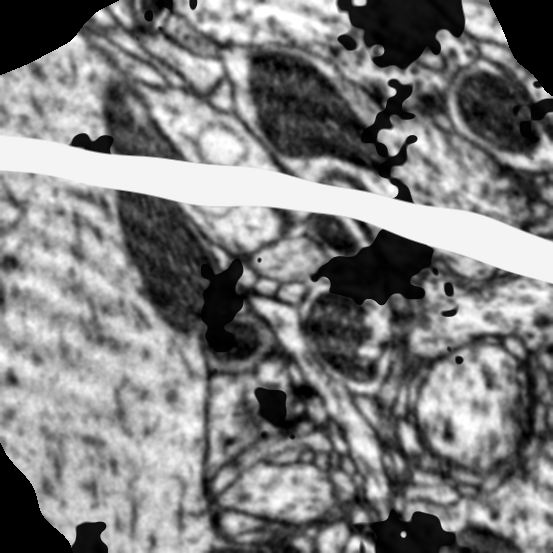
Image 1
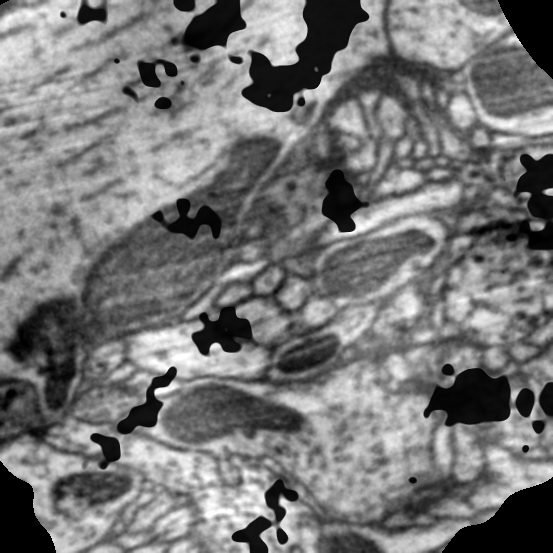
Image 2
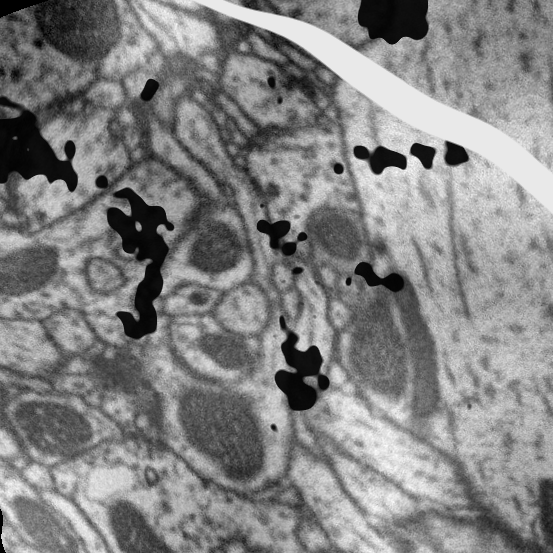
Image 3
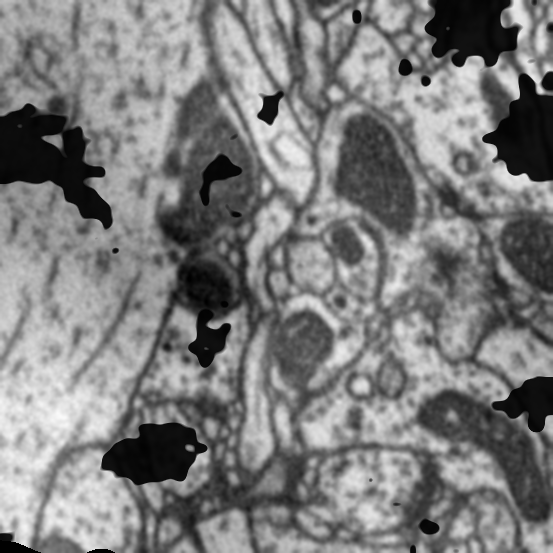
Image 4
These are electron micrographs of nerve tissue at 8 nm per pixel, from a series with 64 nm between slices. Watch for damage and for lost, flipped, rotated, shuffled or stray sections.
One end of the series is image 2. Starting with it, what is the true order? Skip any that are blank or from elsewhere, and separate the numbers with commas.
2, 1, 4, 3

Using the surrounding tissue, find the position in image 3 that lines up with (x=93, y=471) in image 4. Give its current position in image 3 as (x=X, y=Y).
(x=346, y=17)

